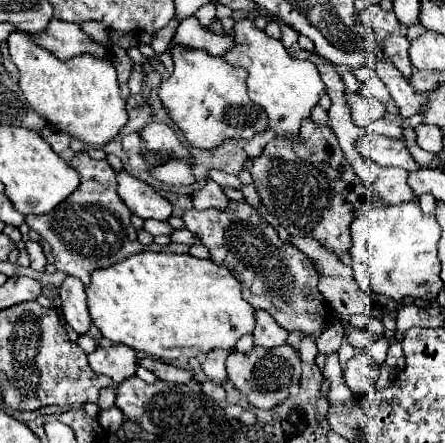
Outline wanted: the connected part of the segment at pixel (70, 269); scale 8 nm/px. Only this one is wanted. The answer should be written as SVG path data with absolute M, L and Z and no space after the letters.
M77 153L71 159L71 167L79 173L79 187L61 201L53 211L45 215L27 215L27 225L37 231L53 249L53 257L59 261L55 267L67 275L73 275L89 287L91 273L115 265L131 255L145 251L147 247L137 241L137 233L129 221L131 211L117 195L115 171L107 161L91 159L87 153Z

